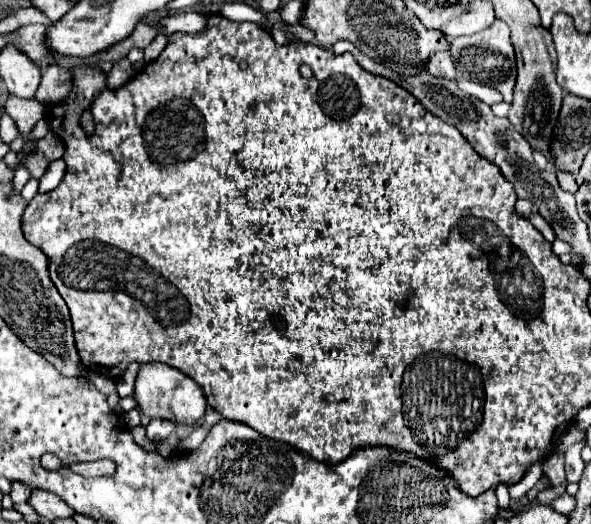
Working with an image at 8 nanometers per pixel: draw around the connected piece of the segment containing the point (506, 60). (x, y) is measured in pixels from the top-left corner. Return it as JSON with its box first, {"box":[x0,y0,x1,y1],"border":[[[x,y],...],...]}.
{"box":[450,20,516,102],"border":[[[494,20],[494,24],[478,34],[460,36],[452,40],[450,54],[458,74],[470,82],[478,82],[490,88],[496,88],[506,102],[512,102],[512,88],[516,82],[516,58],[514,48],[510,44],[510,30],[504,22]]]}

